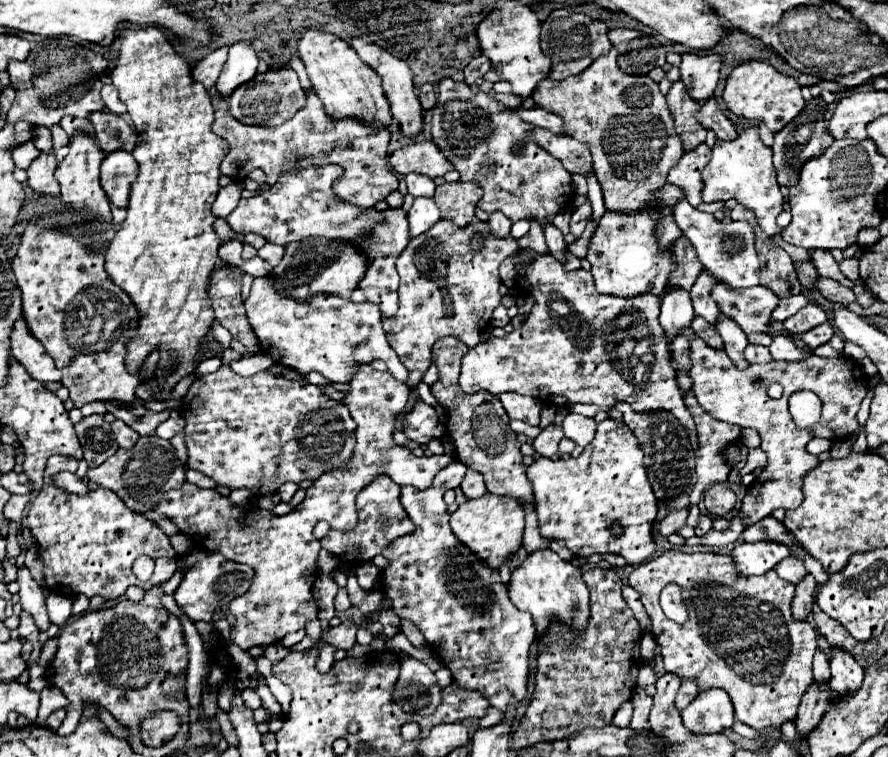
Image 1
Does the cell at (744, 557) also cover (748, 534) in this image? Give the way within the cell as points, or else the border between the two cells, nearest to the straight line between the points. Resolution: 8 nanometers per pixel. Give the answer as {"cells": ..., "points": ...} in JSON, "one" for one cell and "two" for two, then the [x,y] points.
{"cells":"two","points":[[745,542],[756,543],[759,541],[776,541],[777,543],[787,545],[787,547],[790,547],[791,549]]}

